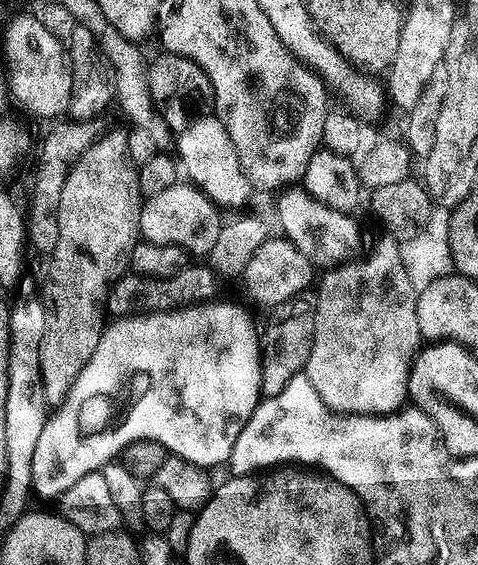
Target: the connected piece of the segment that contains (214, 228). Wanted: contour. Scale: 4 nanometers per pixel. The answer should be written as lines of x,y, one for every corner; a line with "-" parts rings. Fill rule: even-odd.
178,181
163,193
149,195
141,202
140,239
158,245
178,245
192,257
208,257
222,226
220,215
221,208
210,202
199,187
187,181

